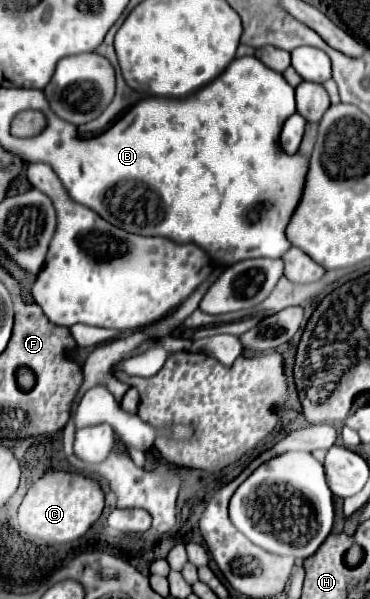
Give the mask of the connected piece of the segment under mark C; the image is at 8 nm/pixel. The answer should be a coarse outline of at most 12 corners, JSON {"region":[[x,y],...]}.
{"region":[[50,471],[18,509],[20,531],[80,539],[104,509],[98,481]]}

